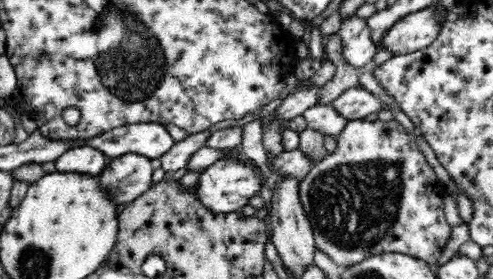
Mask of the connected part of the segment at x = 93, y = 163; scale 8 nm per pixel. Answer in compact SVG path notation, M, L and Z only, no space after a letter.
M88 145L72 147L56 158L56 171L98 176L108 165L109 158L100 150Z

